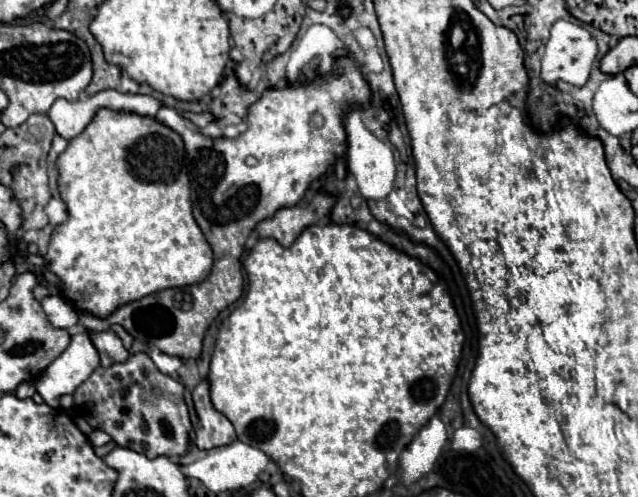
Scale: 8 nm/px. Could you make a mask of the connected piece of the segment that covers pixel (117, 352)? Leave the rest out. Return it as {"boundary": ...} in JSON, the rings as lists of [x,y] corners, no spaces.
{"boundary":[[[102,331],[102,333],[90,333],[90,335],[100,353],[100,361],[104,367],[110,367],[112,363],[124,363],[124,359],[128,359],[130,353],[124,349],[124,345],[116,337],[116,333]]]}

